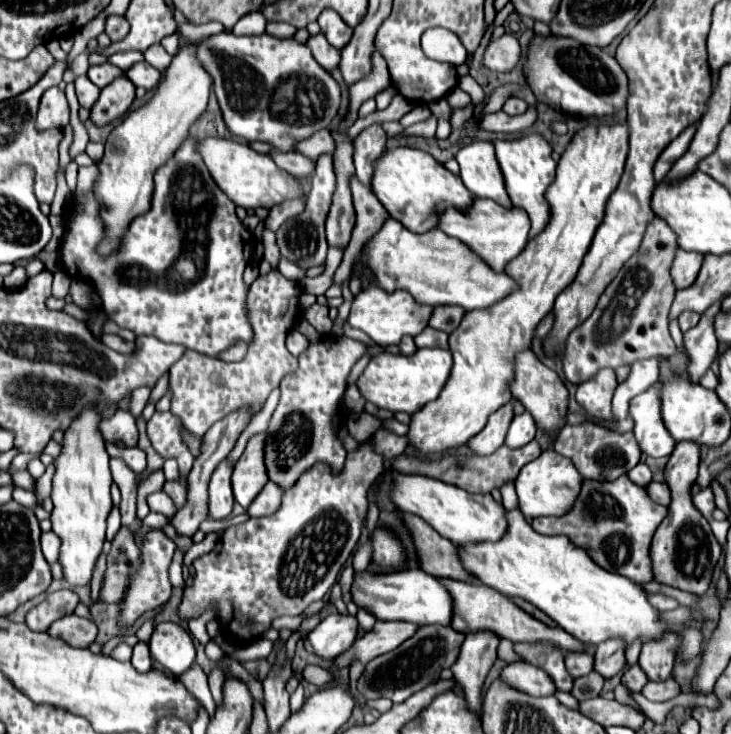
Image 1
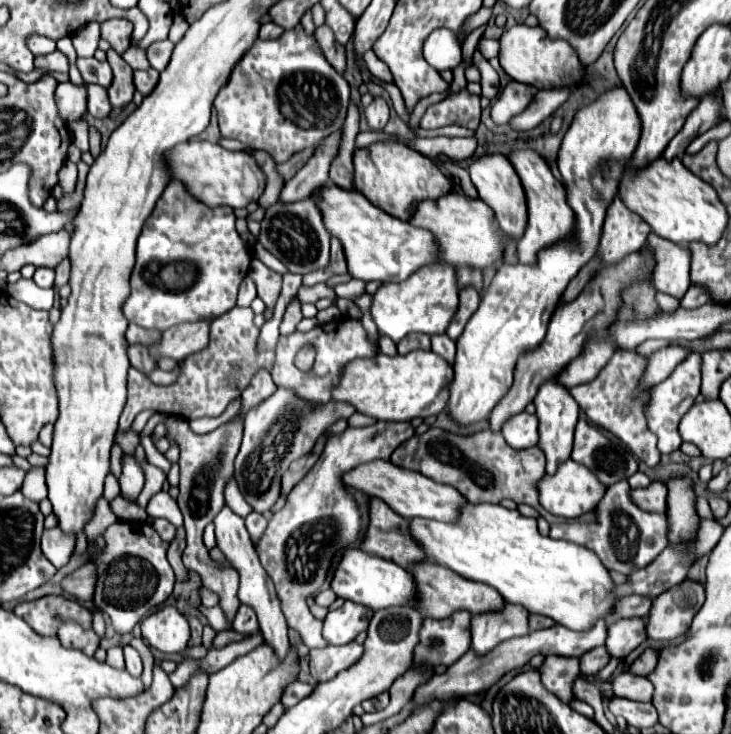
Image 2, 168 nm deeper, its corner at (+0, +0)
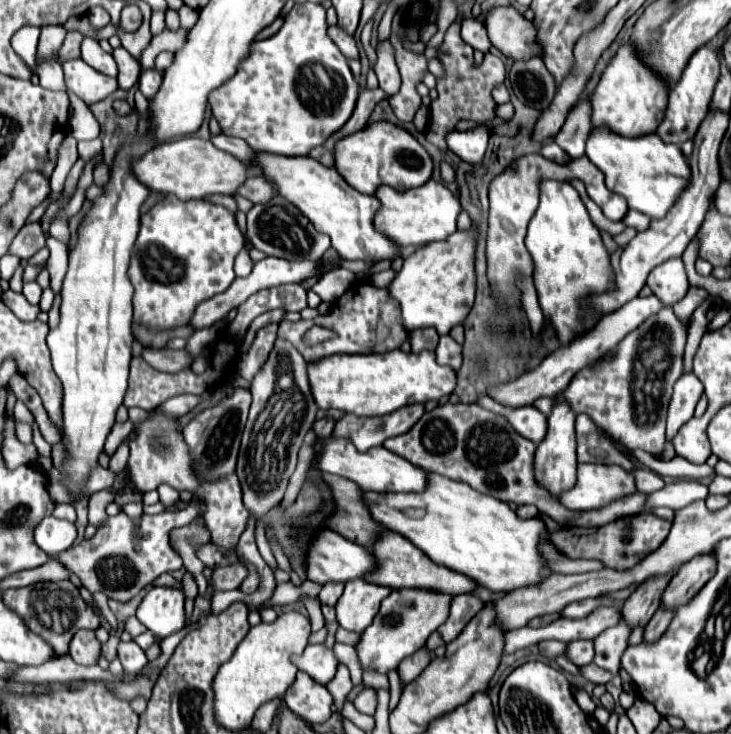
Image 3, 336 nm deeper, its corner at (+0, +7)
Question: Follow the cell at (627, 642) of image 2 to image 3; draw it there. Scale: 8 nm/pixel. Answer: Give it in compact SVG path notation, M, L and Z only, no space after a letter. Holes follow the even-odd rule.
M657 576L657 580L645 580L641 588L635 588L635 592L625 600L623 604L623 620L635 628L637 624L647 624L651 616L661 606L661 592L667 588L669 580L673 576Z

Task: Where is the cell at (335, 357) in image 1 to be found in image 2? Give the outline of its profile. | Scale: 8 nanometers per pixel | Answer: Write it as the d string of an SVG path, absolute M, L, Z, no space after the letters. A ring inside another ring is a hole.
M343 317L343 319L333 321L333 323L327 323L327 325L317 325L315 329L311 329L307 333L295 331L295 333L291 333L287 337L279 337L277 359L275 359L271 377L273 377L275 385L293 391L297 395L297 399L303 399L309 405L325 405L325 403L331 401L331 391L339 383L345 365L349 361L357 359L357 357L373 357L373 355L375 355L375 347L369 343L367 333L365 333L361 321ZM305 345L311 345L315 349L315 353L317 353L315 365L307 373L299 371L295 367L295 363L293 363L297 351L301 347L305 347Z

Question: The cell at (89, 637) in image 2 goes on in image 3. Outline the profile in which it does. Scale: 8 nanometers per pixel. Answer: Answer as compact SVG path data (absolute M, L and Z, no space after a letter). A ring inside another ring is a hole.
M79 630L71 640L69 654L73 656L73 660L77 664L83 664L83 666L97 664L99 656L101 656L101 644L95 638L95 632L93 630Z

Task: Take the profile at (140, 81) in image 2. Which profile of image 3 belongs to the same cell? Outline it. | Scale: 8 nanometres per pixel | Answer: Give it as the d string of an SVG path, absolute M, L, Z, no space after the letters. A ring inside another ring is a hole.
M143 70L139 78L139 90L147 100L153 100L153 96L161 88L161 74L157 70Z

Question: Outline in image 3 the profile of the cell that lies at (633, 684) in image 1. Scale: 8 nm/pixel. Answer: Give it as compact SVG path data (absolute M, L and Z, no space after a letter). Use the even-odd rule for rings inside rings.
M659 608L655 616L649 620L649 624L645 626L645 642L657 642L659 636L667 630L671 618L673 618L673 612L669 612L667 608Z

